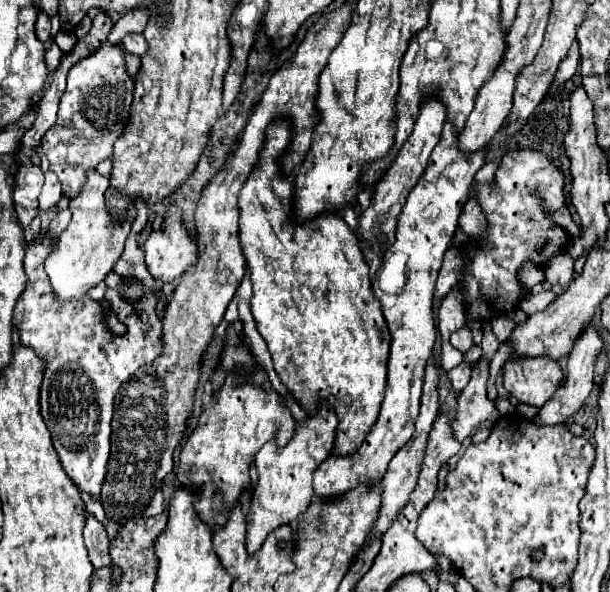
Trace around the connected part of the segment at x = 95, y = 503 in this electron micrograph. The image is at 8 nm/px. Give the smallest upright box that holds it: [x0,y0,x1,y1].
[80,491,105,521]

